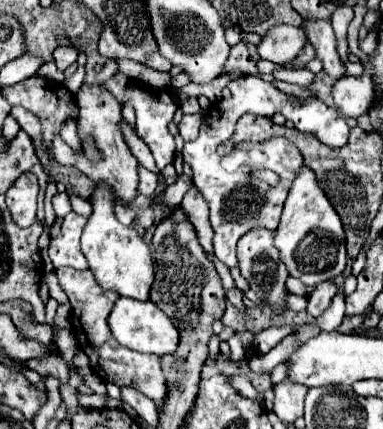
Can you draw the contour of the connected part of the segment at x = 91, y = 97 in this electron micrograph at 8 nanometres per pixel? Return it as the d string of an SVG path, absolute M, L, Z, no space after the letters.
M83 84L76 93L77 104L79 106L78 135L81 141L91 136L97 144L97 150L101 152L101 160L95 164L91 160L87 160L87 156L83 152L75 152L71 146L67 146L60 135L53 140L53 154L57 158L59 164L63 166L71 166L77 168L79 172L83 172L85 176L89 176L93 182L107 182L125 202L129 202L131 198L135 198L137 194L137 158L133 156L133 152L129 150L123 132L121 132L121 102L103 86L86 86Z

